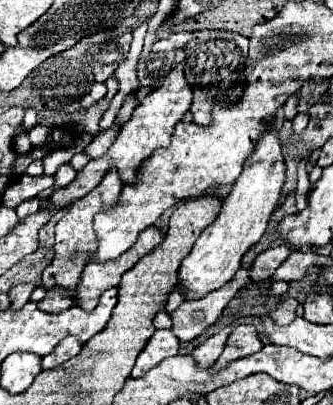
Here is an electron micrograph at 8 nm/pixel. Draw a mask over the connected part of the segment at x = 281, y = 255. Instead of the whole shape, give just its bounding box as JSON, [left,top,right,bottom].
[251,246,291,282]

